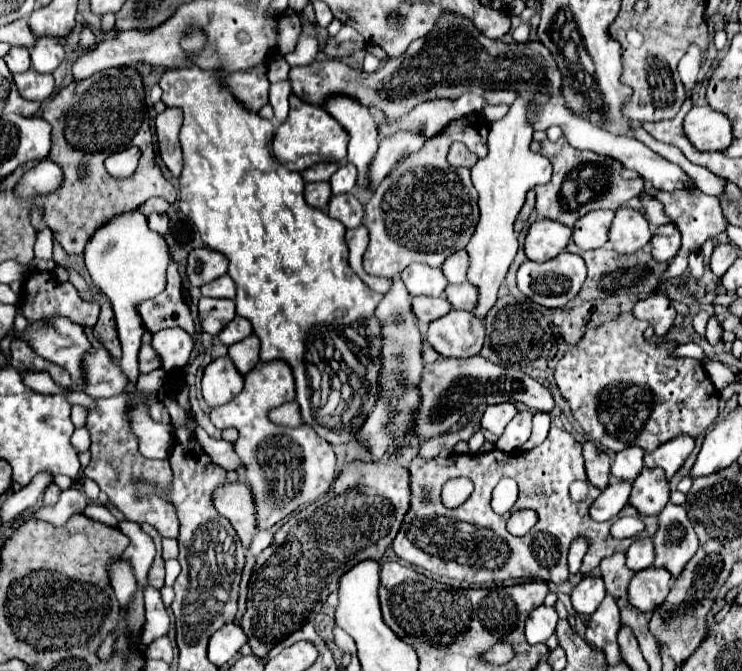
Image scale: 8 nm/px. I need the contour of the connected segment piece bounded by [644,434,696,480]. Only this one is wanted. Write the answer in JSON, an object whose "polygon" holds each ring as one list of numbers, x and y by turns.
{"polygon":[[680,434,680,436,672,438,670,442,662,444,660,448,656,448,654,452,646,454,644,456,644,464,648,468,654,468,654,466,662,468,666,472,666,478,670,480,678,472,678,468,686,462,686,458,692,454,694,444,696,442,694,442,692,436]]}

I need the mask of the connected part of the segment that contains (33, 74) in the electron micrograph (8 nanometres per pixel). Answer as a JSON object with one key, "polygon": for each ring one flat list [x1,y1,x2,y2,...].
{"polygon":[[36,70,16,74,14,82,18,86,20,96,32,102,44,102,54,92,54,78,50,74,40,74]]}

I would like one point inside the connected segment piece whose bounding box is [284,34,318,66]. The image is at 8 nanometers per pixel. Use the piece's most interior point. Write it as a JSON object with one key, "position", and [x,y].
{"position":[307,48]}

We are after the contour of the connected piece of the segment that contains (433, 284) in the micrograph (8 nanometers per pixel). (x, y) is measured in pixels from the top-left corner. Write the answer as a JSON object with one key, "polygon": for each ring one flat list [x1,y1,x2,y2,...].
{"polygon":[[412,264,404,268,400,278,412,296,442,296,448,284,440,268,430,268,426,264]]}

